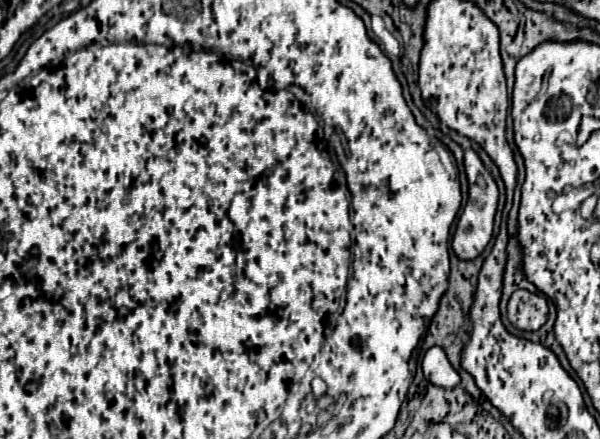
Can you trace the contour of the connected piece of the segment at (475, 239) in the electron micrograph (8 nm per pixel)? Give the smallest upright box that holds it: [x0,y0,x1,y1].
[452,148,498,260]

